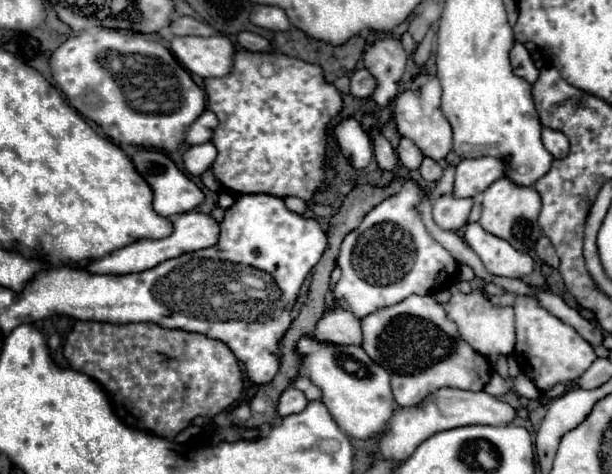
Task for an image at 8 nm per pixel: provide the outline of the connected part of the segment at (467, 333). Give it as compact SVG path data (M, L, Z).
M457 283L451 287L451 301L445 303L445 311L449 319L453 319L459 325L461 337L481 355L485 355L491 365L495 365L497 355L509 355L515 347L515 319L513 319L513 307L493 307L489 299L481 291L473 291L469 295L463 295L457 291Z

